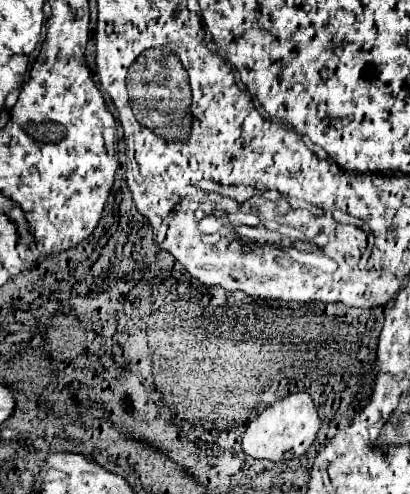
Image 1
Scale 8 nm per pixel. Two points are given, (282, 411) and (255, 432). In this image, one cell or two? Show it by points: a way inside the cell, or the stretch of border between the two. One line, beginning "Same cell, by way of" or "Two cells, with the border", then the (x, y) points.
Same cell, by way of (268, 422)

